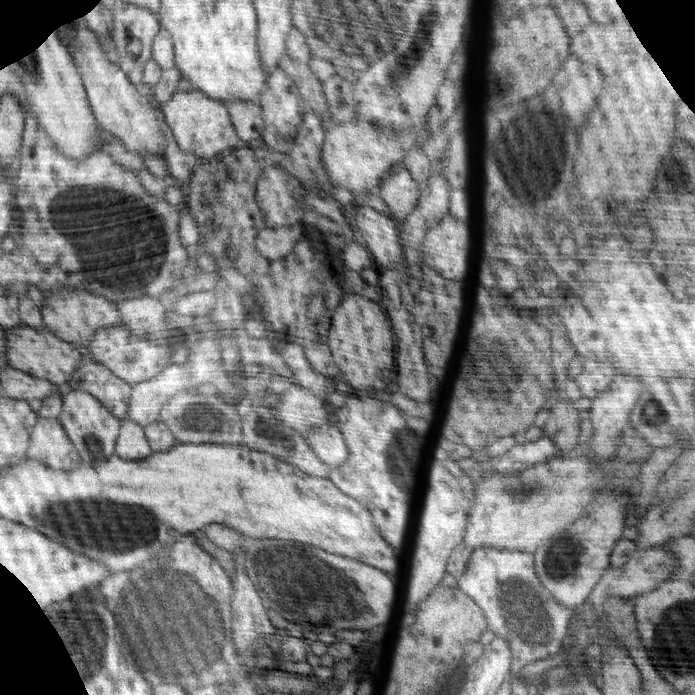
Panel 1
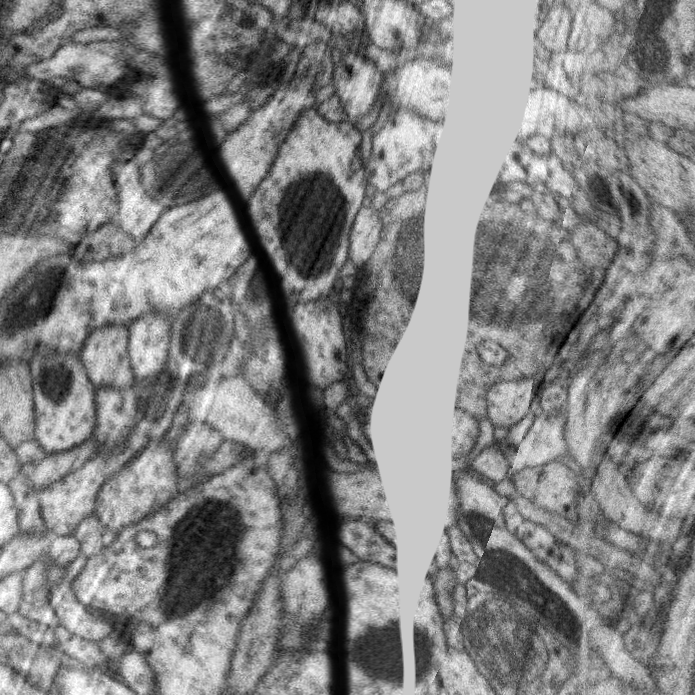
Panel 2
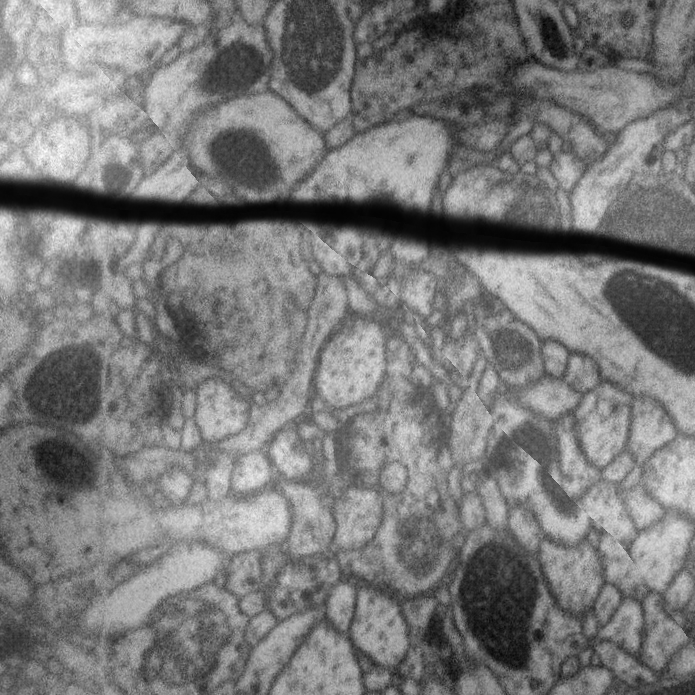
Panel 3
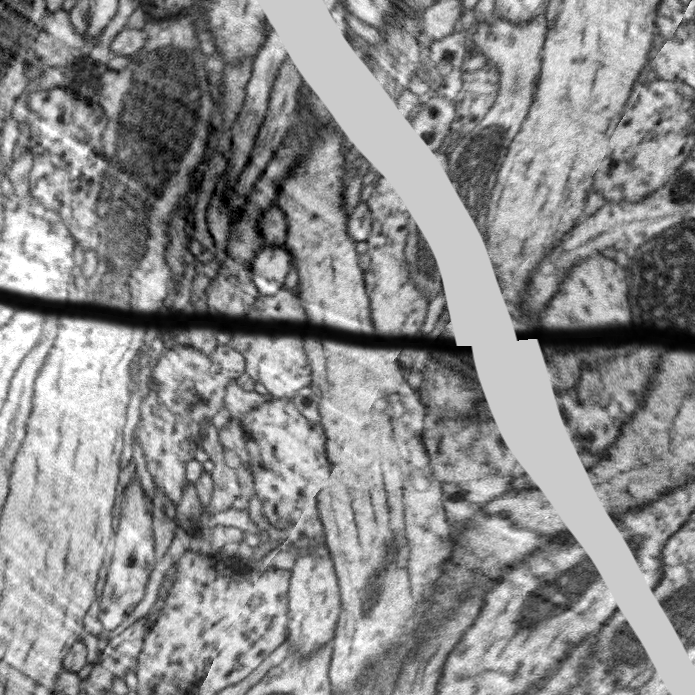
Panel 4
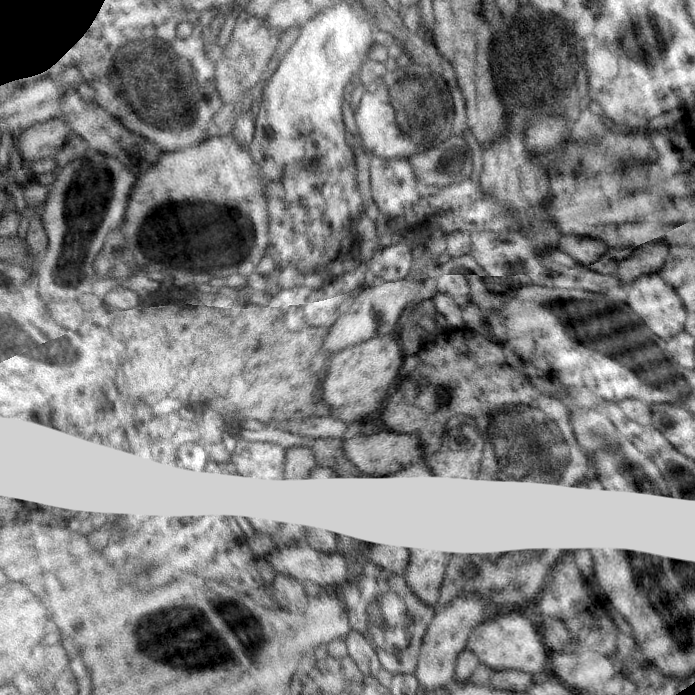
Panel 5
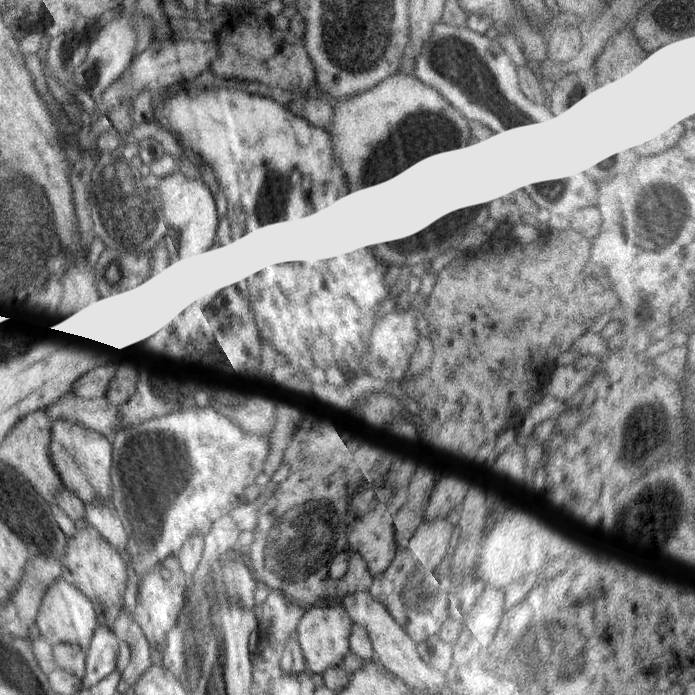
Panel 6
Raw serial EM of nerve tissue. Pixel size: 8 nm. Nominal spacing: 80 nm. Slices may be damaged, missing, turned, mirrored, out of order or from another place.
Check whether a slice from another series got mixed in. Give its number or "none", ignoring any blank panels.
4

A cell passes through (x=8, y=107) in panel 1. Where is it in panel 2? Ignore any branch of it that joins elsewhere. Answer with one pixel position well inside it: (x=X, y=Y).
(x=131, y=667)

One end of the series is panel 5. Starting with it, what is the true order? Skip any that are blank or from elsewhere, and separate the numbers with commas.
5, 6, 3, 1, 2

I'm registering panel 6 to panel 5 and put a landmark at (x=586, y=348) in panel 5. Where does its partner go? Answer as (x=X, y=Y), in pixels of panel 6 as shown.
(x=190, y=486)

